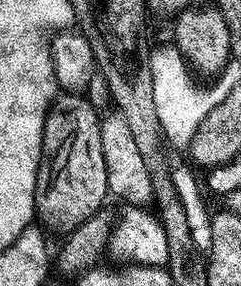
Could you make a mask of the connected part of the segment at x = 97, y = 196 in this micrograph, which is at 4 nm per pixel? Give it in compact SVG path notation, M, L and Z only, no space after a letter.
M66 92L46 114L34 205L40 218L54 226L73 228L80 225L88 216L103 209L105 202L102 201L110 194L108 172L104 172L104 151L100 148L102 118L98 112L99 107L86 96Z

